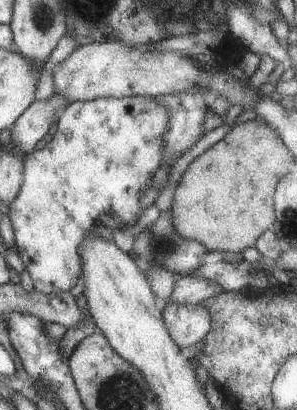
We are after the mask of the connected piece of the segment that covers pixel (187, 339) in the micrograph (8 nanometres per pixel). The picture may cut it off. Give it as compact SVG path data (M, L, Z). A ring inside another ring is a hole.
M164 302L161 309L169 335L182 348L204 339L210 330L210 312L200 304Z

